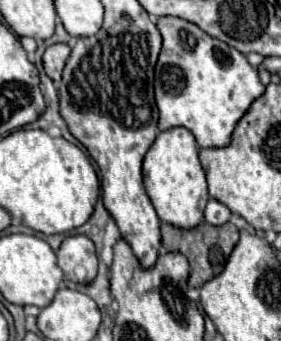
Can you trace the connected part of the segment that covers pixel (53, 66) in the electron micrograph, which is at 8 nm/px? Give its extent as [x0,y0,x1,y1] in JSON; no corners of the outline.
[44,43,70,85]

